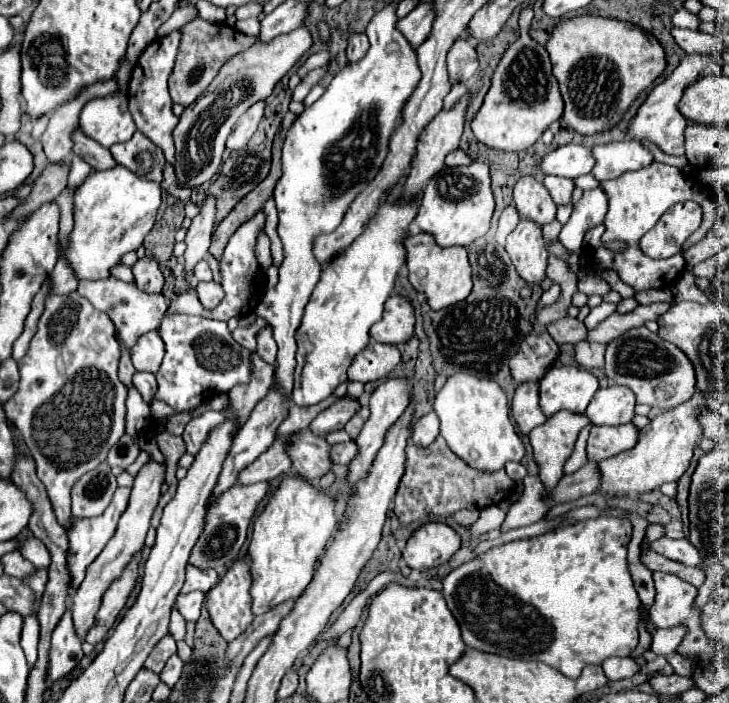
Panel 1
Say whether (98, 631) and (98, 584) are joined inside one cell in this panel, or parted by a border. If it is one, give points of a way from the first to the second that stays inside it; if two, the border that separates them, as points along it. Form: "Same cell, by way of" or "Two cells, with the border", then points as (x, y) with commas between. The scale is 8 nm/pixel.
Two cells, with the border (85, 641), (88, 630), (94, 625), (95, 617), (100, 609), (104, 594), (131, 562)

